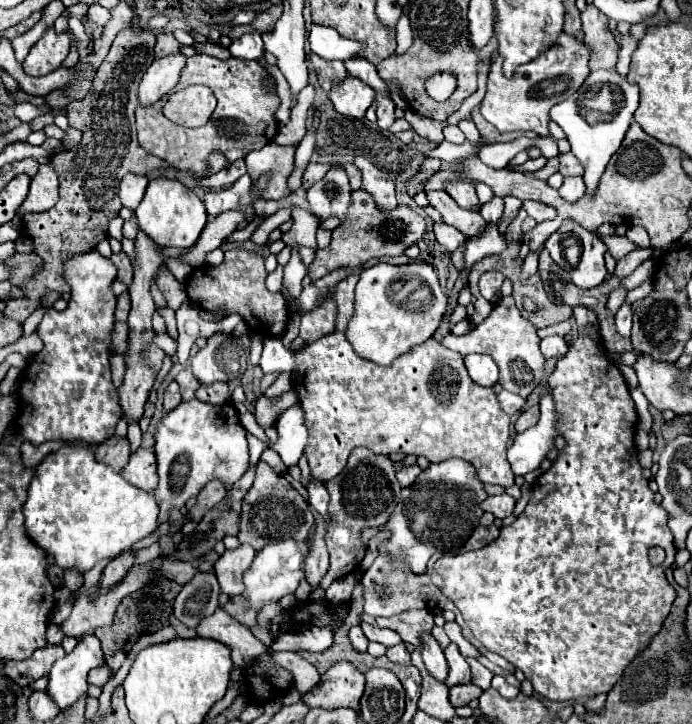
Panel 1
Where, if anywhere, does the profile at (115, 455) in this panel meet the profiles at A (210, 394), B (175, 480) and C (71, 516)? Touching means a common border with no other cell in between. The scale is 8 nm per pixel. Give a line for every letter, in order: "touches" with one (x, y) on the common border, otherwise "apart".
A: apart
B: apart
C: touches (104, 461)

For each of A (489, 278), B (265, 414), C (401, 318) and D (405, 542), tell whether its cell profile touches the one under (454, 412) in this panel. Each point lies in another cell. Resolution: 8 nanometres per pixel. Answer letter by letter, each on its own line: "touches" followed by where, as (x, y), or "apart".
A: apart
B: touches (296, 395)
C: touches (367, 358)
D: touches (465, 461)

